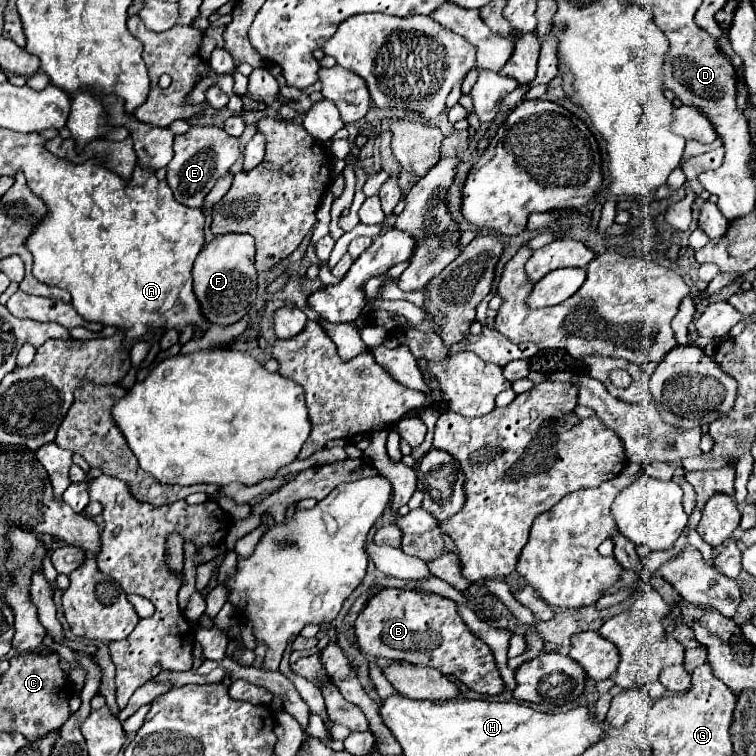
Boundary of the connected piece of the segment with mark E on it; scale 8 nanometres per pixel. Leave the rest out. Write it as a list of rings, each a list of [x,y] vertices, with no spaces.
[[[190,126],[186,134],[178,134],[174,138],[174,158],[166,166],[166,182],[174,192],[174,198],[192,208],[200,208],[204,204],[204,196],[218,182],[218,178],[226,176],[232,164],[240,158],[240,138],[226,134],[218,126]]]

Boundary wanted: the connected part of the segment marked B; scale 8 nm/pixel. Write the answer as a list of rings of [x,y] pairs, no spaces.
[[[384,588],[378,594],[374,594],[364,606],[364,610],[358,614],[354,622],[354,636],[356,636],[356,646],[370,658],[392,660],[392,662],[406,660],[416,666],[432,666],[446,676],[454,674],[470,690],[482,694],[498,694],[504,690],[504,682],[496,668],[492,650],[468,630],[468,626],[456,612],[456,604],[438,594],[422,594],[418,590],[402,590],[402,588]]]

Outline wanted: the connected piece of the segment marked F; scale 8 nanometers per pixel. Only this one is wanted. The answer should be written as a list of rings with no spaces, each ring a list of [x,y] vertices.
[[[222,234],[204,244],[194,262],[194,292],[202,304],[202,314],[212,324],[232,324],[244,318],[256,302],[256,268],[254,268],[256,244],[250,234]]]

